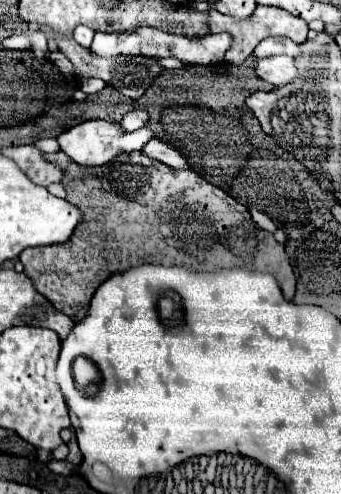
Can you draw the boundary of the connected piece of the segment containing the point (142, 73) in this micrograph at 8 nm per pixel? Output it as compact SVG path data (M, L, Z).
M42 26L42 28L50 32L50 36L58 44L58 50L64 52L68 56L68 60L74 64L78 76L84 76L84 78L100 78L108 86L116 88L120 94L124 94L128 98L140 98L146 92L146 88L152 84L152 80L162 72L162 66L158 64L156 58L146 58L146 56L110 56L110 58L100 58L100 56L92 56L86 48L82 48L80 44L76 44L74 38L62 40L62 38L54 36L50 28L46 28L46 26Z

